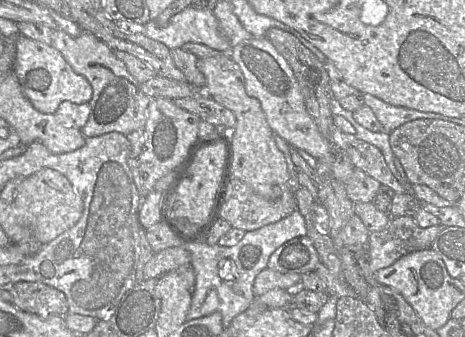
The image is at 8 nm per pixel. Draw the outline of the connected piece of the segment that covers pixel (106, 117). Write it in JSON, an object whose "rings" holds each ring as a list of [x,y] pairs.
{"rings":[[[52,31],[50,45],[59,51],[72,70],[83,76],[92,87],[92,97],[88,102],[89,117],[80,129],[85,138],[109,132],[126,136],[135,130],[144,129],[151,98],[143,94],[140,84],[129,74],[124,63],[107,44],[89,32],[71,37],[63,31]]]}

